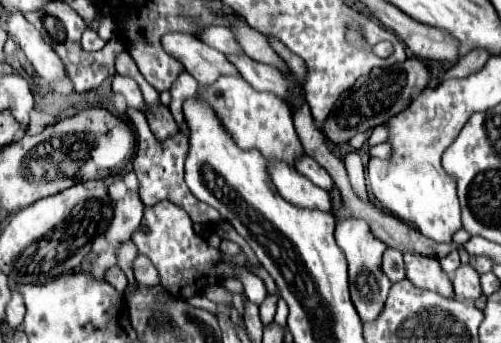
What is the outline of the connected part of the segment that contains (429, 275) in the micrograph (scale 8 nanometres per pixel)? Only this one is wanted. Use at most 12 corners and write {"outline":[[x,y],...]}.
{"outline":[[404,253],[416,287],[454,297],[438,259]]}

